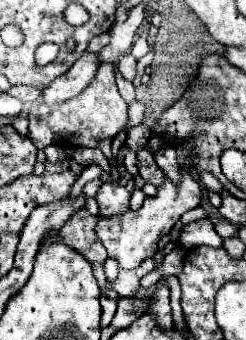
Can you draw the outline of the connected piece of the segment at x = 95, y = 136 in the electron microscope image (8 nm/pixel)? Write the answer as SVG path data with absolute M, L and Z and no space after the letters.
M104 62L98 68L96 80L78 94L76 98L64 102L64 104L38 104L30 108L28 120L28 138L34 142L38 150L44 150L50 144L70 144L70 146L86 146L86 148L100 148L104 156L116 166L112 150L112 140L118 132L128 128L128 112L126 112L126 102L120 96L116 82L114 82L114 64Z

